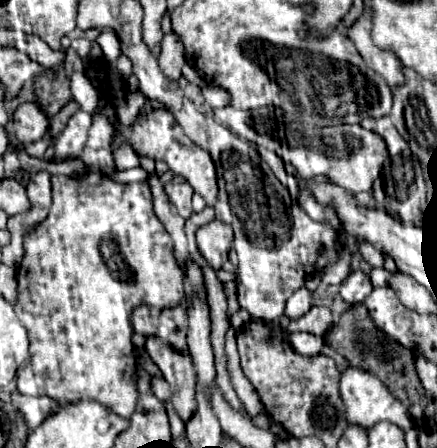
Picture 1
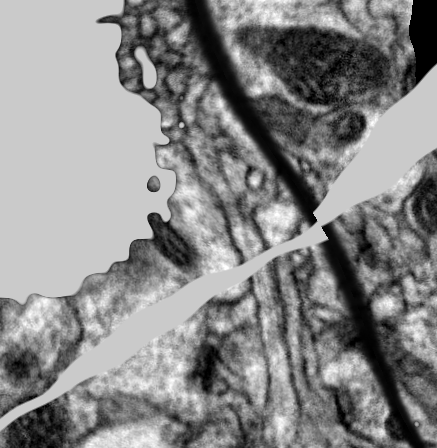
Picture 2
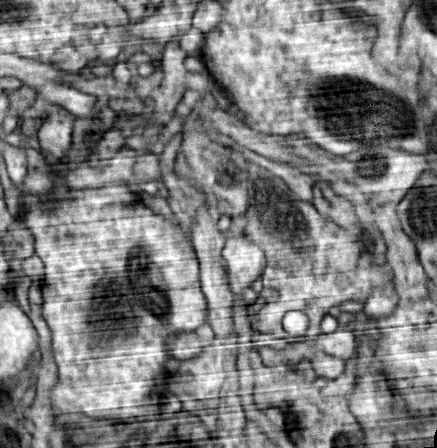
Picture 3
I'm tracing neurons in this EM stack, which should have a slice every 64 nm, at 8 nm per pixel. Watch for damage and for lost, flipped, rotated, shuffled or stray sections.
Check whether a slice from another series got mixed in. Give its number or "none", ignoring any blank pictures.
none

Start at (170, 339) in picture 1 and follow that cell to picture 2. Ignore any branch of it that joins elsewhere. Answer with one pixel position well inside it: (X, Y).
(244, 314)

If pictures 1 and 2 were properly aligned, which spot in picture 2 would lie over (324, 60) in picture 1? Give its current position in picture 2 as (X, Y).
(317, 38)

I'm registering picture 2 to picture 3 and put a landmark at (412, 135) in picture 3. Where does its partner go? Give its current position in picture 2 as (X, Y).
(386, 84)

